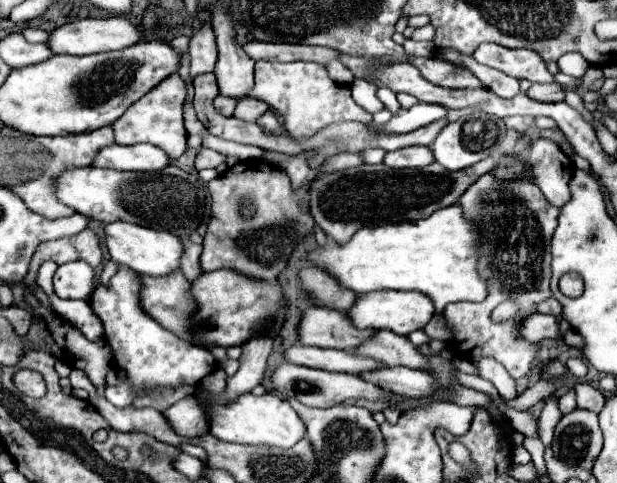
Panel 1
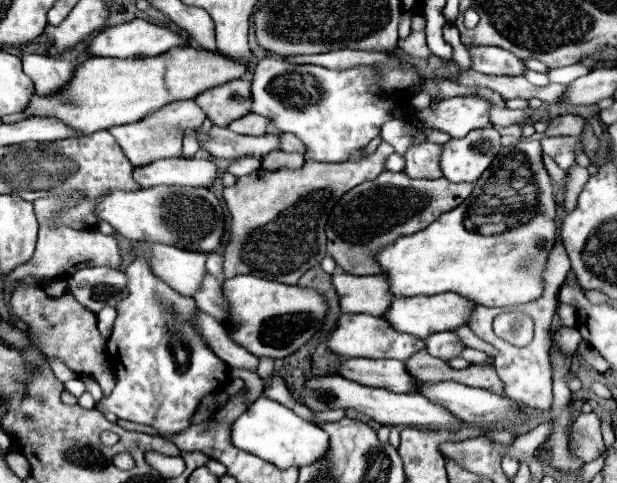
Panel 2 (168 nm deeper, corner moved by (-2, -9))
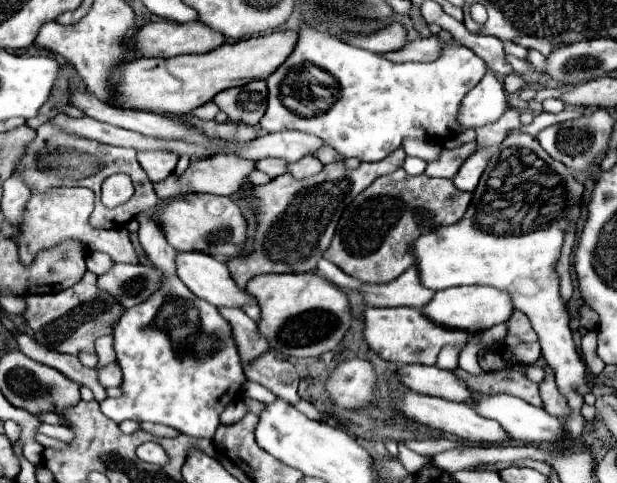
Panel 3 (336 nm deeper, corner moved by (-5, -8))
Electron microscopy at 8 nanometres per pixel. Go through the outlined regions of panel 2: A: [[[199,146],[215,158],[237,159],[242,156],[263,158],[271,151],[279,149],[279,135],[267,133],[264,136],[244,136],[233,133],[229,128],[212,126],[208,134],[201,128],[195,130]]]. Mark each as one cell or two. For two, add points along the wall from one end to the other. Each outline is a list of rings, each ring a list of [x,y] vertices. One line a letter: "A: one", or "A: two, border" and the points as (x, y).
A: one

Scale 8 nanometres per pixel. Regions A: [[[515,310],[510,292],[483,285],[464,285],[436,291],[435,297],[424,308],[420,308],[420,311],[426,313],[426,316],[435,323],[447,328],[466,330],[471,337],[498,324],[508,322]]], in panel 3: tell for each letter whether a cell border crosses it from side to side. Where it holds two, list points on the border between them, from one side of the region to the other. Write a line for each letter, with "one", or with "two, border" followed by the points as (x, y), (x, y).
A: one

